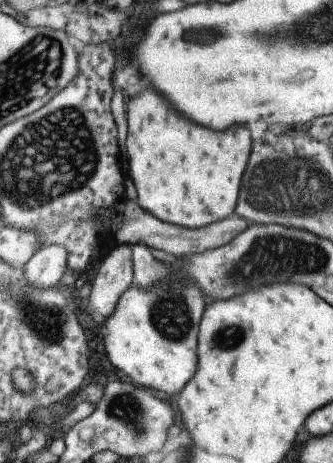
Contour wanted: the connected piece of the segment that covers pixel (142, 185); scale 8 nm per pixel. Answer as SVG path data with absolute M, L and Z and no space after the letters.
M144 89L140 95L128 101L126 105L126 155L128 155L128 171L136 189L136 203L142 211L146 211L166 223L196 229L204 227L212 221L224 219L234 211L238 199L240 177L246 167L246 159L250 153L250 135L244 127L232 127L222 133L212 133L204 127L196 127L194 123L178 117L162 99L150 89Z

